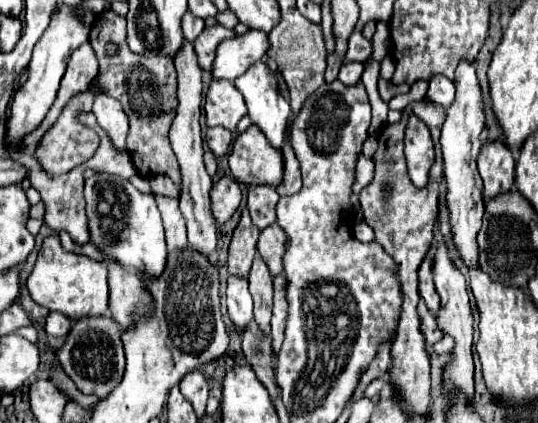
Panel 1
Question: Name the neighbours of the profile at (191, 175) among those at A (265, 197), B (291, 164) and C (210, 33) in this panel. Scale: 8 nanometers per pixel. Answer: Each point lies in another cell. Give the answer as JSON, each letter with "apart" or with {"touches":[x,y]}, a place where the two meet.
{"A":"apart","B":"apart","C":{"touches":[197,57]}}

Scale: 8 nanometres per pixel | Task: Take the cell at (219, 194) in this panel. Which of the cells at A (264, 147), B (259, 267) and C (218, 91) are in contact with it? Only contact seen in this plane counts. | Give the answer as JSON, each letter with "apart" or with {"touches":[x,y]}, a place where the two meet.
{"A":{"touches":[235,179]},"B":"apart","C":"apart"}

